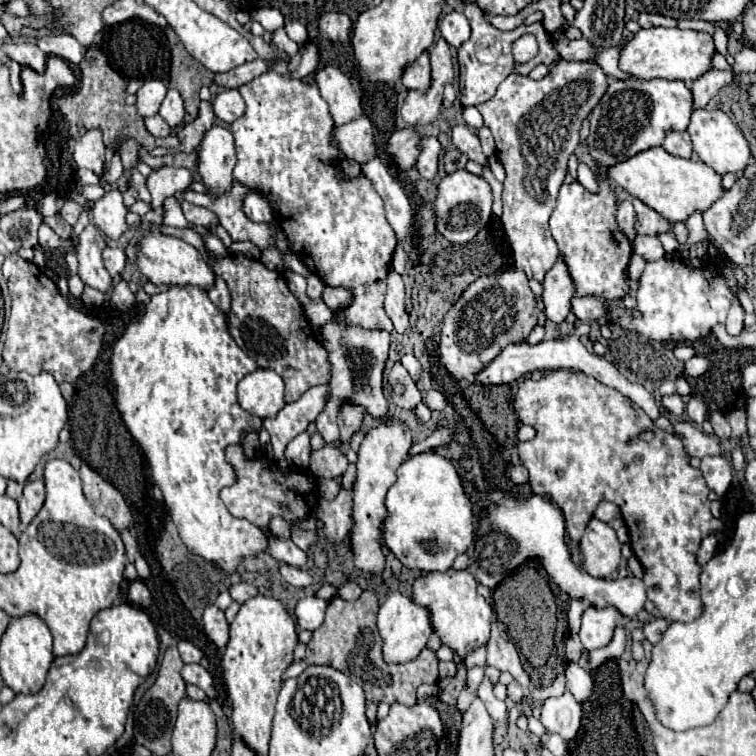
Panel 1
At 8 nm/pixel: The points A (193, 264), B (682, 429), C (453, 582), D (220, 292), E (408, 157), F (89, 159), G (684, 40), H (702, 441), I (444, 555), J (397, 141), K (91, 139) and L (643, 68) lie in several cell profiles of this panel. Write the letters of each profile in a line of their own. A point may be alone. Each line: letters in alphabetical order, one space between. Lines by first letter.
A
B H
C
D
E J
F K
G L
I

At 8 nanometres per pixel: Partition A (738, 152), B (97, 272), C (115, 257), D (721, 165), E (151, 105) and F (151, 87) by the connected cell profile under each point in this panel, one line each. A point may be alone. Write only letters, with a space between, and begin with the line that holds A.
A D
B
C
E F

